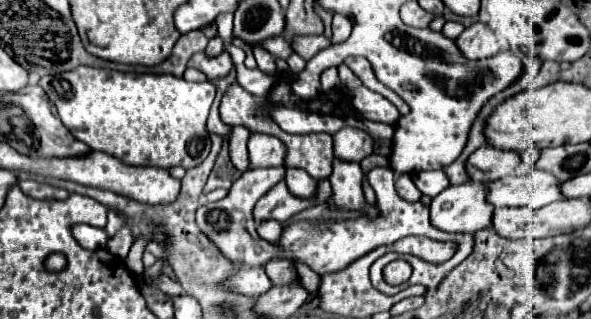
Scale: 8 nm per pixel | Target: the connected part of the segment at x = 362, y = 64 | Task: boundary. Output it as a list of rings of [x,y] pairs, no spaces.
[[[348,57],[348,59],[346,59],[346,65],[348,65],[348,67],[352,69],[352,73],[362,81],[362,85],[366,85],[370,91],[376,91],[376,93],[380,93],[382,97],[386,97],[390,103],[394,103],[396,109],[398,109],[402,115],[408,113],[408,105],[406,105],[396,93],[392,93],[388,87],[384,87],[384,85],[380,85],[380,81],[376,81],[376,77],[374,77],[374,73],[372,73],[372,67],[368,65],[368,59],[364,59],[364,57]]]

